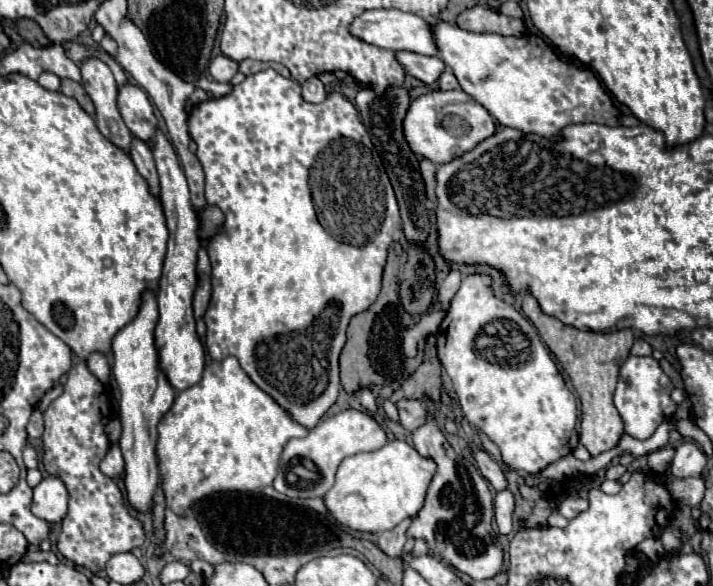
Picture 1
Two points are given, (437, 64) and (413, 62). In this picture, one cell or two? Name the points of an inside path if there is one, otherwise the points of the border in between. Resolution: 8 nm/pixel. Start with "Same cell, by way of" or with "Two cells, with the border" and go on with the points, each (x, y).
Same cell, by way of (425, 61)

